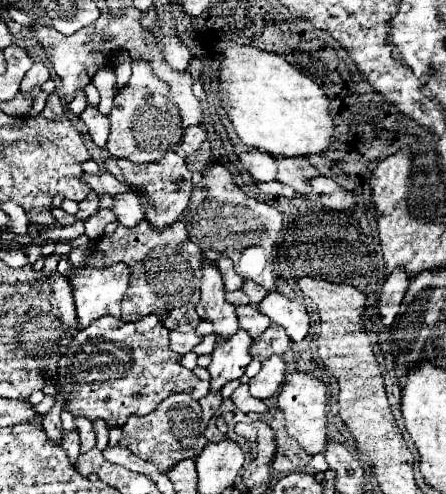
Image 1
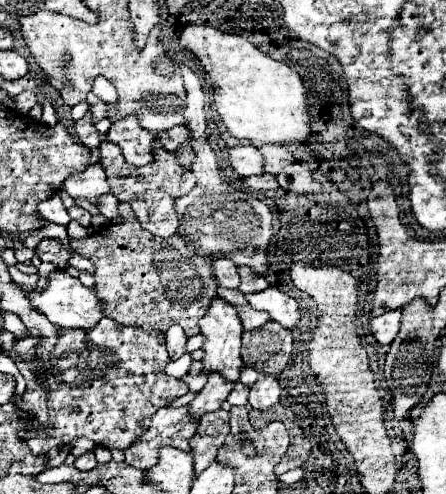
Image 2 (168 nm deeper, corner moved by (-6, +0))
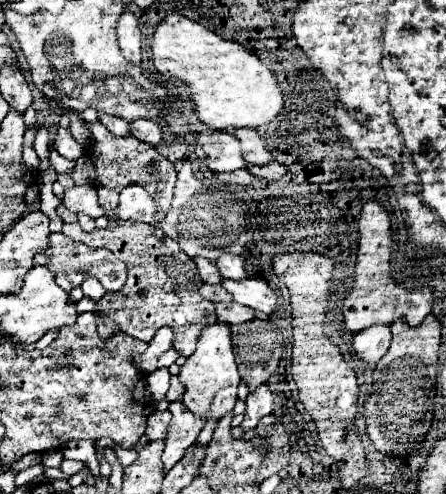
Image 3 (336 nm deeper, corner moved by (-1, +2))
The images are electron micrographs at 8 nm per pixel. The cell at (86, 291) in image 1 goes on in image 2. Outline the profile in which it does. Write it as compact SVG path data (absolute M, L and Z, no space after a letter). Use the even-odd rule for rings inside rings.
M55 272L49 278L49 286L41 294L31 294L31 306L45 314L59 328L81 328L89 330L103 318L103 302L97 298L97 292L85 288L79 278L73 278L69 272Z

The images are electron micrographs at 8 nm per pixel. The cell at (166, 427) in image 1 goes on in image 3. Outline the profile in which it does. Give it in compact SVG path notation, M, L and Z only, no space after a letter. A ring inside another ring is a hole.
M156 410L152 416L148 416L148 426L146 426L148 440L164 440L168 424L170 424L170 414L168 412Z

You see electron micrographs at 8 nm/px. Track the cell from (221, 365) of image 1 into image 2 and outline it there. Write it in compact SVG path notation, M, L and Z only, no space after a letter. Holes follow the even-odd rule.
M209 372L209 382L205 384L203 390L197 392L195 400L189 404L191 406L191 416L199 418L205 412L213 412L217 408L221 408L223 400L229 396L229 392L233 390L231 380L223 380L223 376L219 376L217 372Z

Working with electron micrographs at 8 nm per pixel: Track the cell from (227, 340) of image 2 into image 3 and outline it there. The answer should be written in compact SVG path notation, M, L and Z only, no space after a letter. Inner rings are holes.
M216 322L202 330L198 348L190 358L186 358L184 366L180 368L178 380L184 384L184 396L182 396L184 406L196 416L202 416L206 420L220 420L226 412L234 408L238 398L240 374L234 362L230 326Z

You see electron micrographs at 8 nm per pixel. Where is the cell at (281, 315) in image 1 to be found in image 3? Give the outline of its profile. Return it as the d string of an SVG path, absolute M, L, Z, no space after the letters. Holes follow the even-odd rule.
M222 278L220 286L226 288L234 296L234 302L250 306L256 312L262 312L266 316L272 314L274 308L276 308L276 298L278 296L268 286L268 282L262 280L262 278L246 278L242 282L234 282L234 280Z

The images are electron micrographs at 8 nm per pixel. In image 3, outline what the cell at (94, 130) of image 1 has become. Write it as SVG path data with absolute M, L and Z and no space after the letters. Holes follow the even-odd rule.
M58 128L52 146L54 146L54 150L56 150L58 154L62 154L66 160L78 160L78 158L82 156L82 152L84 152L82 146L72 138L72 134L70 134L68 128Z

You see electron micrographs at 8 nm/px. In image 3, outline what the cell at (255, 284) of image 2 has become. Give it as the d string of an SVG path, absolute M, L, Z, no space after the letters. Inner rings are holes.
M222 254L216 262L218 272L222 274L222 278L230 278L230 280L244 280L248 274L244 270L244 262L240 256L236 254Z

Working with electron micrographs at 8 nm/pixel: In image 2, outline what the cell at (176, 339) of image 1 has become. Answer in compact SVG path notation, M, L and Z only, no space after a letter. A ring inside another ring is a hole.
M171 326L167 332L165 332L165 338L167 338L167 350L169 350L169 356L171 360L177 360L185 354L185 348L187 348L187 334L181 330L181 326Z

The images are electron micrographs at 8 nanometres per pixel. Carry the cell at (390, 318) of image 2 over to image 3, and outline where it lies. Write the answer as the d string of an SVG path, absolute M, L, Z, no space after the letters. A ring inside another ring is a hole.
M372 326L354 336L352 352L356 354L356 358L366 362L370 368L374 368L378 360L388 352L390 340L392 340L392 334L388 326Z

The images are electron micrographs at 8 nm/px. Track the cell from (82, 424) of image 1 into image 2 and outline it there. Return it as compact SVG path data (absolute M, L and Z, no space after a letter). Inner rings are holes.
M93 450L85 452L83 456L79 456L79 458L75 460L75 468L79 468L79 470L91 470L91 468L95 468L95 466L97 466L97 460L95 460L95 452L93 452Z

